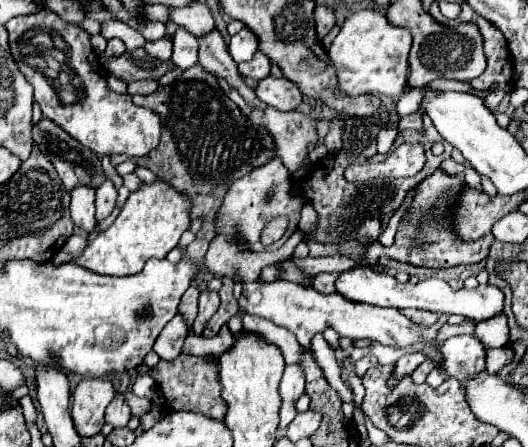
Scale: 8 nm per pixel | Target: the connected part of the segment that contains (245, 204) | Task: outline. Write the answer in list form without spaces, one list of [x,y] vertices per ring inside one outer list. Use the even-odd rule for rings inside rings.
[[[270,159],[270,163],[264,163],[262,167],[256,167],[254,171],[250,171],[248,175],[244,175],[242,179],[236,179],[230,187],[230,191],[224,197],[220,215],[218,215],[218,231],[224,233],[230,241],[234,241],[234,235],[242,235],[248,243],[252,251],[276,251],[280,249],[286,239],[296,231],[298,221],[300,221],[300,209],[302,209],[302,199],[294,193],[292,189],[292,181],[290,181],[290,173],[288,169],[282,165],[280,159]],[[272,191],[272,199],[266,199],[266,193]],[[278,215],[286,215],[290,219],[290,227],[284,233],[284,237],[280,241],[276,241],[274,245],[262,245],[260,243],[260,231],[262,225],[266,225],[270,219],[278,217]]]

